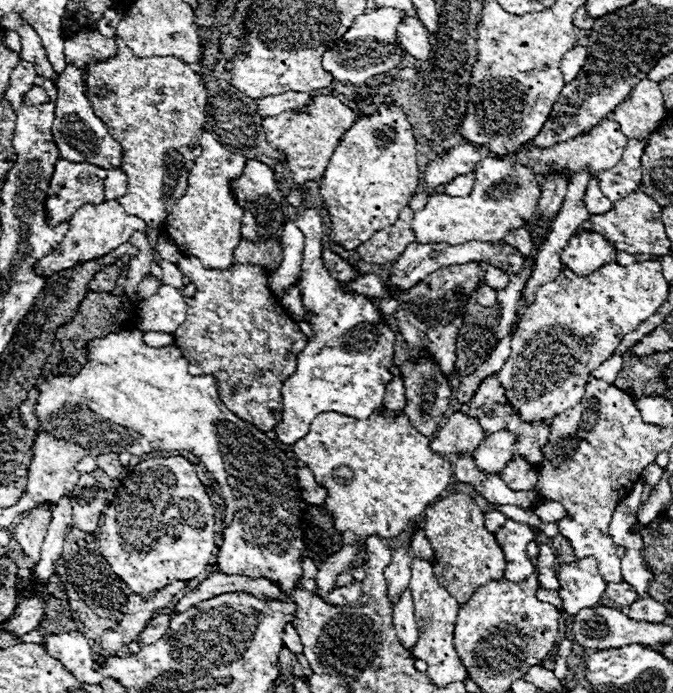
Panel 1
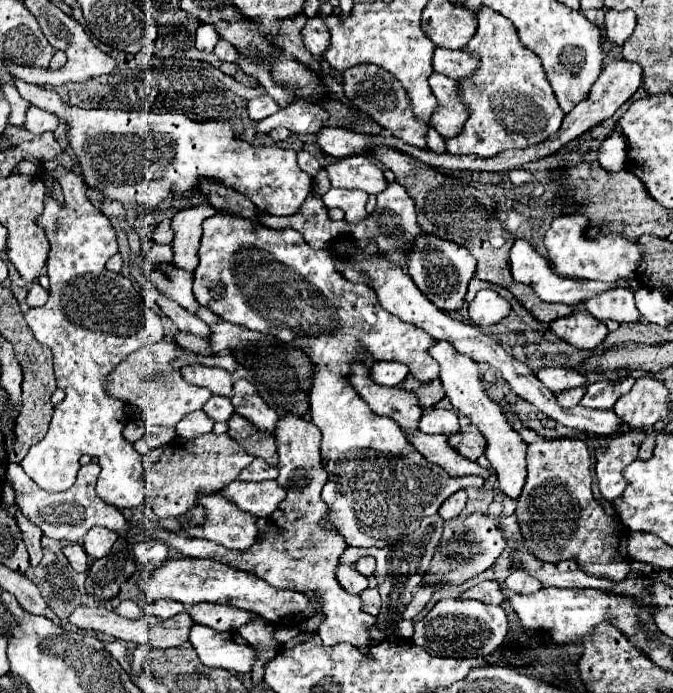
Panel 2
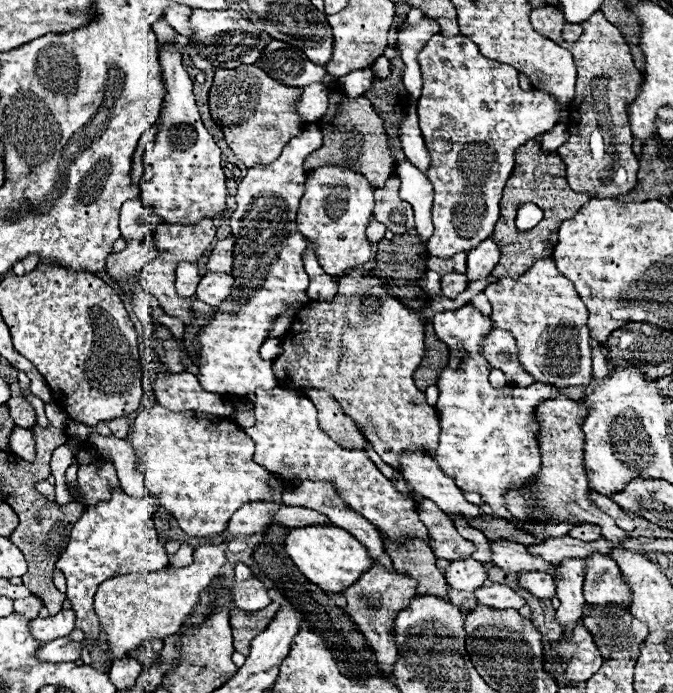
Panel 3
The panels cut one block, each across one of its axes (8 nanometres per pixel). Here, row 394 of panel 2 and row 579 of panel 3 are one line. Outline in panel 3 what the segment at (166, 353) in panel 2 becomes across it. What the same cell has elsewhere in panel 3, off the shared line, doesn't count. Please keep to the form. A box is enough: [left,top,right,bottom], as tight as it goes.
[94,543,228,664]

